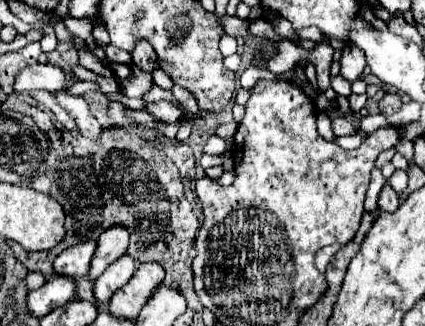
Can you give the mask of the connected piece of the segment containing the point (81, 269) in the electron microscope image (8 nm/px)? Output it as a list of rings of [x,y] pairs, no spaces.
[[[88,240],[82,244],[76,244],[72,248],[66,248],[58,258],[54,260],[54,270],[64,276],[82,278],[90,270],[90,260],[96,250],[96,240]]]

